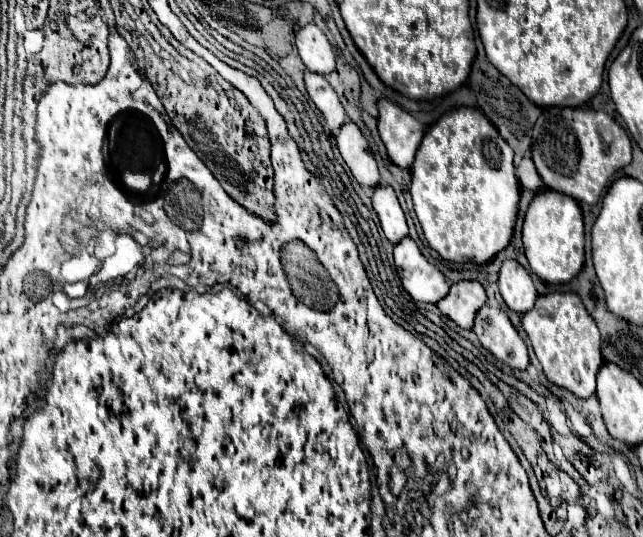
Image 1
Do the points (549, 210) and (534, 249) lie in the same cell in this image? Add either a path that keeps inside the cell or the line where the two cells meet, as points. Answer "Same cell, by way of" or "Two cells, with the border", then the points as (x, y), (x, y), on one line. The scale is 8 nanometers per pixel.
Same cell, by way of (542, 227)

